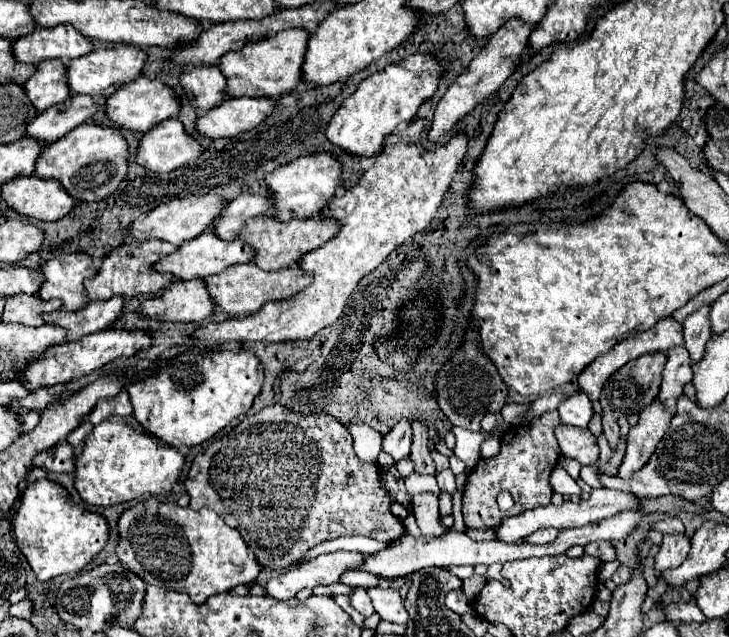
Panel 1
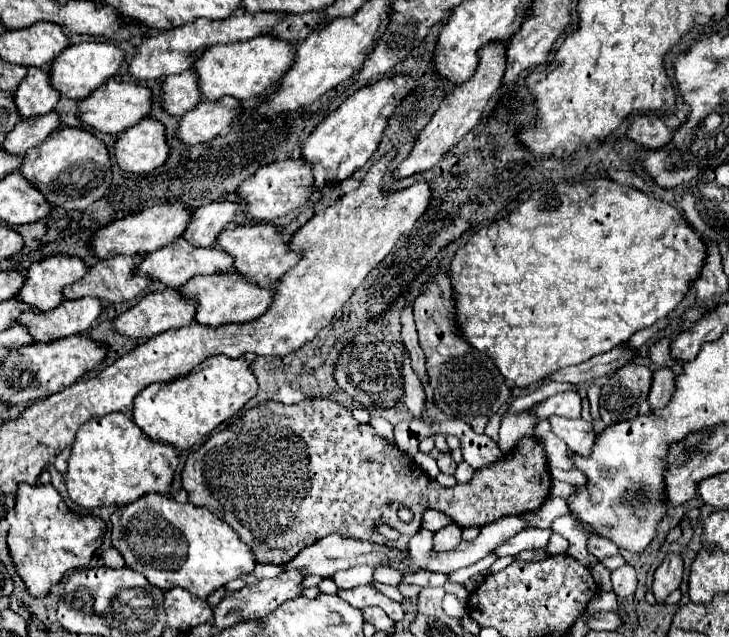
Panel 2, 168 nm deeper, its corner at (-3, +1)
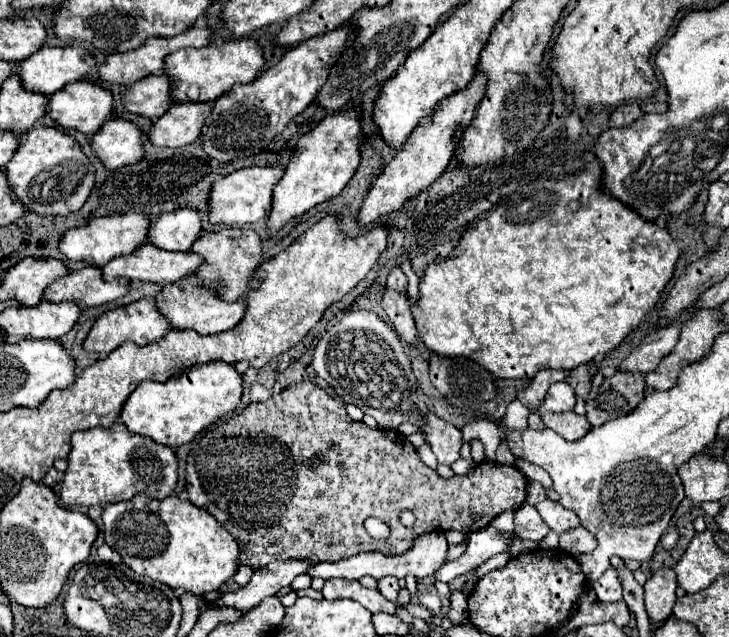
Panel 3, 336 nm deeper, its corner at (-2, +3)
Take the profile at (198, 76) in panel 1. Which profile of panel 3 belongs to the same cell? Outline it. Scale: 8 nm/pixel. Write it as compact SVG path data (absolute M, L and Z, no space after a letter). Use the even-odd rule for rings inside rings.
M166 74L148 76L124 90L126 110L158 120L176 102L172 98L172 80Z

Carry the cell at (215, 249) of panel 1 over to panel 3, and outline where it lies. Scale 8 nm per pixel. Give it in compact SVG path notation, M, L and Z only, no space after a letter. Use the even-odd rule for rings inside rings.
M146 242L136 252L110 260L102 270L104 270L104 280L108 282L116 278L128 278L128 280L164 284L164 282L176 282L176 280L182 280L184 276L194 274L200 268L200 264L202 264L202 256L198 256L196 252L168 252L168 250L156 248L154 244Z

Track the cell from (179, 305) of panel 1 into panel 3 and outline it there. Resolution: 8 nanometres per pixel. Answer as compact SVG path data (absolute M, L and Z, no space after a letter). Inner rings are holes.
M142 298L138 302L132 302L128 306L120 306L116 310L110 310L106 314L100 314L94 328L90 330L88 338L84 340L84 348L90 352L100 352L100 354L110 354L112 350L116 350L120 344L132 340L138 346L150 344L150 342L158 342L164 334L168 334L172 328L172 324L168 324L168 320L164 320L164 316L160 316L160 310L156 308L156 300L154 298Z

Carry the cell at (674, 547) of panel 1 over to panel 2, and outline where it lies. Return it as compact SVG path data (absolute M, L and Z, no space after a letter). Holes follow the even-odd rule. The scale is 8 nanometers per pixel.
M669 554L661 566L655 570L655 576L653 576L653 596L657 600L657 604L663 604L665 598L679 588L681 584L681 578L683 578L683 560L679 554Z

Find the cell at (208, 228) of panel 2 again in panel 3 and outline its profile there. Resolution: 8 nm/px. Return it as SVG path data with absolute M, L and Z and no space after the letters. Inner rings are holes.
M178 208L176 212L168 212L158 216L148 234L148 242L164 250L190 250L192 244L200 238L202 222L200 210L196 208Z

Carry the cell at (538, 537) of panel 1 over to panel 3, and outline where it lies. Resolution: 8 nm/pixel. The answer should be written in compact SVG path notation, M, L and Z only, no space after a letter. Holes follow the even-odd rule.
M492 526L482 528L478 532L472 532L466 552L458 560L452 560L452 562L444 564L444 568L440 568L440 572L436 572L434 578L442 580L442 582L450 582L450 580L454 580L462 574L468 574L470 570L478 568L480 564L484 564L492 556L508 550L510 542L512 542L512 538L504 538Z

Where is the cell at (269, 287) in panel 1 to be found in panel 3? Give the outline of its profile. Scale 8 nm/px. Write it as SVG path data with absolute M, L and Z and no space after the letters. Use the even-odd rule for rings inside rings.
M186 276L174 284L166 284L156 296L156 302L160 312L172 322L174 328L192 328L202 336L232 330L246 314L246 302L226 302L216 290L196 284L196 276Z

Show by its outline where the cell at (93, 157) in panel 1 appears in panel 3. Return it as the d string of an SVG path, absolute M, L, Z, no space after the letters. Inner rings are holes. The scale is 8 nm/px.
M38 126L22 134L20 148L6 164L6 176L10 188L22 200L26 210L42 216L66 216L70 212L78 212L88 200L96 182L96 168L68 132L50 126Z

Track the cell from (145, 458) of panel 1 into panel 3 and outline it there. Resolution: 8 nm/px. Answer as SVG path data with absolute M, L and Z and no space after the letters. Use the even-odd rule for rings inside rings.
M116 420L110 428L96 426L84 432L74 432L70 444L72 450L68 454L68 468L60 490L60 500L64 502L64 506L92 506L92 504L104 506L120 500L130 500L140 492L150 498L166 498L176 488L178 460L174 450L150 440L148 436L130 432L122 420Z

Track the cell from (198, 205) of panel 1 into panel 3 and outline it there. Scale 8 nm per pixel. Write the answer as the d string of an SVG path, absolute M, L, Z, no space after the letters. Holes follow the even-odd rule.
M120 214L120 216L102 216L92 218L86 226L68 230L60 240L60 252L70 260L82 260L90 266L104 266L116 256L126 256L138 250L148 242L148 228L152 220L140 214Z

